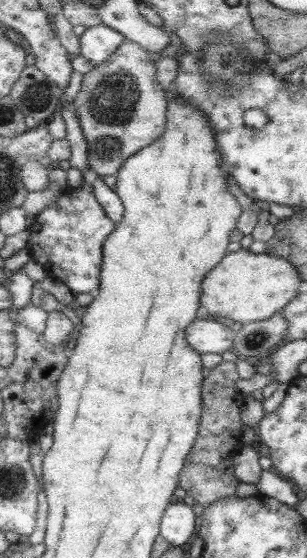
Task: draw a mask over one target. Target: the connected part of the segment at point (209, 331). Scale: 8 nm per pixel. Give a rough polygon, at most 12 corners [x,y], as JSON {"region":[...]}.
{"region":[[198,317],[186,339],[198,353],[226,353],[236,331]]}

